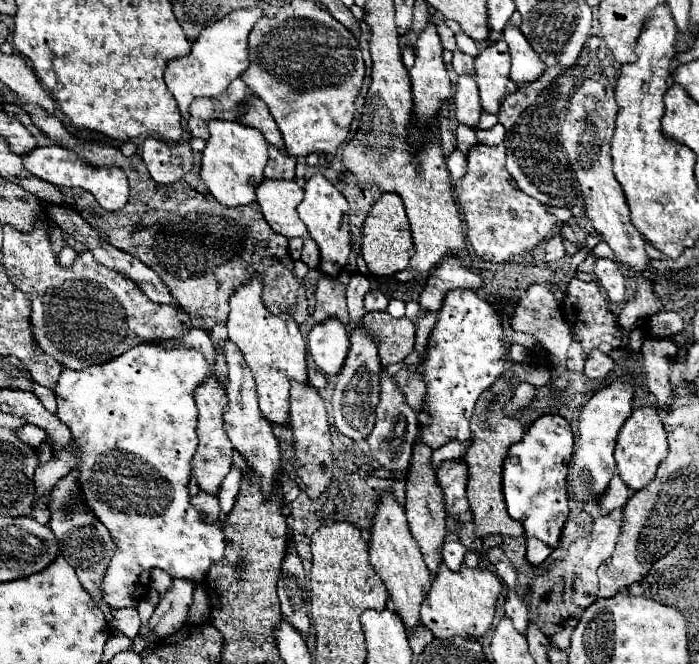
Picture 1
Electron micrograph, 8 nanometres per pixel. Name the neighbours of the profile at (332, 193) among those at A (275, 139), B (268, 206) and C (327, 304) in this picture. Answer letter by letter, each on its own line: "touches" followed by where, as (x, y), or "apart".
A: apart
B: touches (298, 212)
C: touches (335, 275)

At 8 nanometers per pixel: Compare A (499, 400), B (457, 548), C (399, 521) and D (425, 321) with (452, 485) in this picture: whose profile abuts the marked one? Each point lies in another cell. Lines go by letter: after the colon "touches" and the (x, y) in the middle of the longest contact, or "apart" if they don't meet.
A: touches (466, 484)
B: apart
C: apart
D: apart

